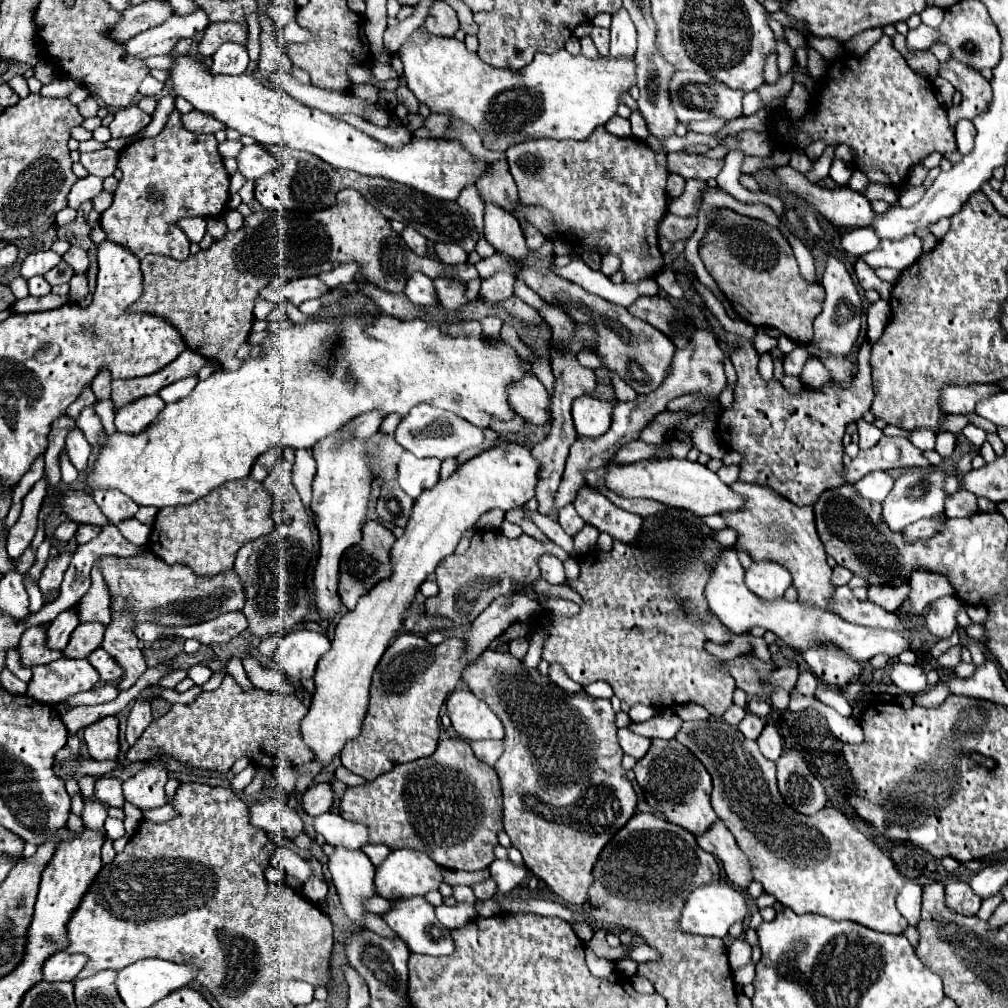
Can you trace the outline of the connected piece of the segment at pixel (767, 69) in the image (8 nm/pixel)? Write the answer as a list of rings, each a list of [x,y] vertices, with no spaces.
[[[772,52],[766,58],[766,66],[764,66],[764,82],[766,84],[776,84],[780,80],[780,70],[778,70],[778,54]]]

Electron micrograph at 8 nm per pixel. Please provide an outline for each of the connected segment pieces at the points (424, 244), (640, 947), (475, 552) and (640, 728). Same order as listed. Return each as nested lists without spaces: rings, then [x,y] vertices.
[[[406,226],[404,232],[402,232],[402,238],[404,238],[404,242],[408,244],[408,248],[410,248],[416,256],[428,256],[428,240],[426,240],[420,232],[416,232],[414,228]]]
[[[634,944],[630,950],[630,958],[636,962],[648,962],[648,960],[658,960],[660,952],[648,948],[648,944]]]
[[[478,530],[464,556],[452,554],[446,560],[442,560],[442,564],[436,568],[436,582],[440,586],[440,592],[438,596],[426,600],[426,612],[448,616],[458,626],[470,626],[472,620],[484,608],[488,608],[488,604],[496,596],[508,596],[528,588],[540,576],[538,558],[542,554],[554,554],[562,562],[568,558],[568,552],[564,552],[554,542],[540,542],[526,534],[522,534],[516,540],[510,540],[500,530]]]
[[[654,716],[646,722],[640,722],[640,724],[630,724],[630,730],[640,734],[640,736],[646,736],[646,738],[664,738],[664,740],[670,740],[678,734],[678,728],[682,728],[682,720],[678,716],[672,716],[672,718],[664,718],[664,716]]]

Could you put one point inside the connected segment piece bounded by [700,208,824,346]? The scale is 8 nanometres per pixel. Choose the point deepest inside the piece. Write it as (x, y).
(754, 265)

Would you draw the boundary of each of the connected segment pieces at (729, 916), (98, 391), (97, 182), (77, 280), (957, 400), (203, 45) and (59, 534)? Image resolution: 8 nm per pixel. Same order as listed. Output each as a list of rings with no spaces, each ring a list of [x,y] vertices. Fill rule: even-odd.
[[[716,882],[716,884],[702,884],[702,886],[696,886],[684,908],[682,908],[682,914],[680,914],[680,920],[678,920],[678,926],[682,932],[688,932],[688,934],[700,934],[700,936],[716,936],[716,938],[724,938],[728,934],[728,928],[734,924],[734,922],[740,922],[744,920],[748,908],[746,908],[746,898],[742,892],[738,892],[734,886],[726,884],[726,882]]]
[[[100,366],[98,374],[92,380],[92,392],[96,394],[98,400],[110,398],[110,384],[112,384],[112,376],[110,376],[108,366]]]
[[[98,176],[80,178],[80,180],[72,186],[72,190],[70,190],[70,194],[68,194],[68,206],[74,208],[74,210],[78,210],[84,202],[92,200],[100,190],[102,190],[102,178],[98,178]]]
[[[74,274],[68,284],[70,284],[70,294],[68,294],[68,300],[70,300],[70,302],[80,304],[80,302],[90,294],[90,292],[88,292],[88,280],[86,280],[86,276]]]
[[[946,384],[940,392],[940,408],[944,414],[970,414],[976,408],[976,402],[1000,392],[994,384]]]
[[[214,22],[206,28],[204,38],[200,40],[198,52],[202,56],[212,56],[216,52],[216,48],[224,42],[240,42],[246,44],[246,34],[248,28],[236,22]]]
[[[66,520],[66,522],[62,522],[62,524],[56,528],[54,540],[56,540],[58,544],[68,544],[68,540],[76,534],[76,530],[78,530],[78,524],[72,522],[72,520]]]

